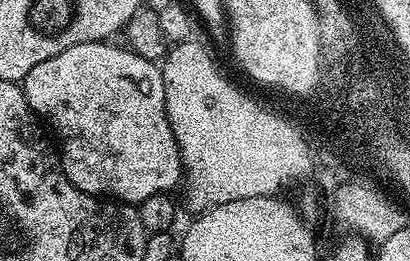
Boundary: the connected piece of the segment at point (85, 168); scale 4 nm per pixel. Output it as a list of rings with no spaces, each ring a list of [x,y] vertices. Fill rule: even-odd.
[[[104,41],[102,43],[73,45],[73,49],[65,49],[61,53],[57,53],[57,57],[49,57],[49,61],[41,61],[41,65],[33,65],[33,69],[29,69],[29,73],[21,81],[21,86],[32,111],[35,112],[36,116],[46,120],[49,127],[49,122],[51,122],[52,128],[50,127],[50,130],[52,132],[55,130],[59,134],[59,139],[63,142],[63,151],[61,147],[61,162],[64,171],[66,171],[68,177],[71,179],[71,183],[77,185],[77,189],[81,189],[90,195],[96,197],[111,195],[107,197],[115,201],[137,205],[141,201],[145,201],[145,197],[174,192],[174,187],[178,183],[180,186],[185,172],[183,169],[183,159],[179,156],[179,146],[173,137],[173,129],[169,125],[169,117],[165,109],[165,81],[163,80],[160,64],[139,56],[137,52],[128,49],[126,46],[114,47],[113,44],[114,42]]]

